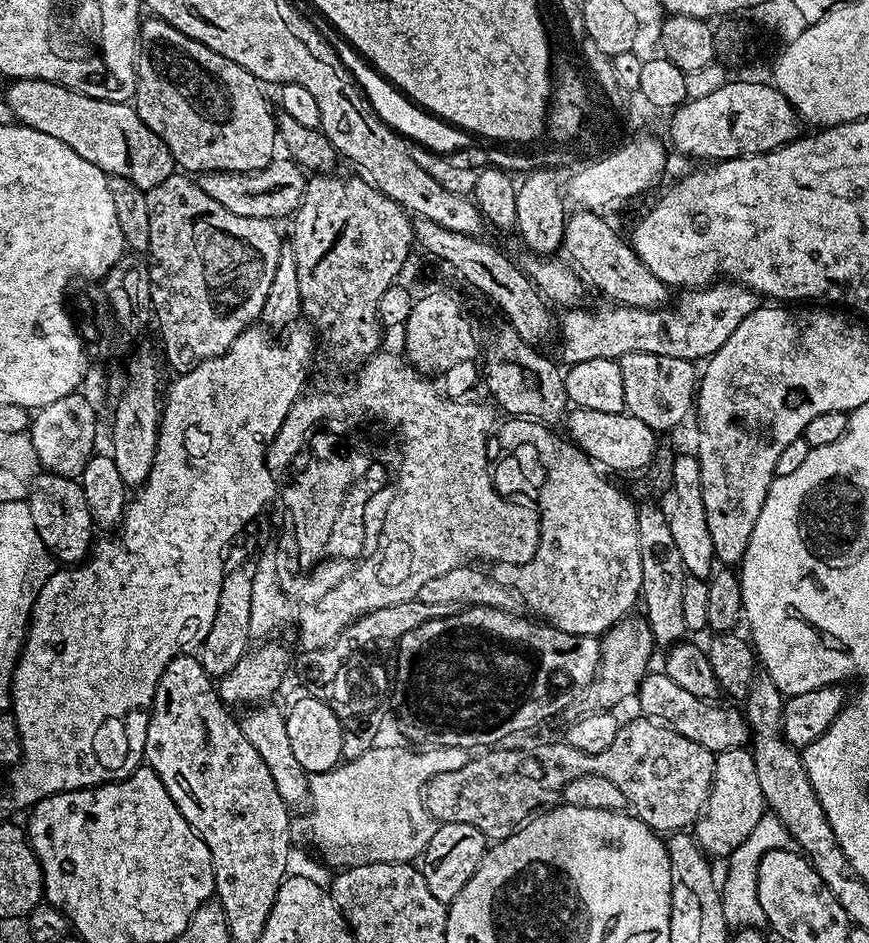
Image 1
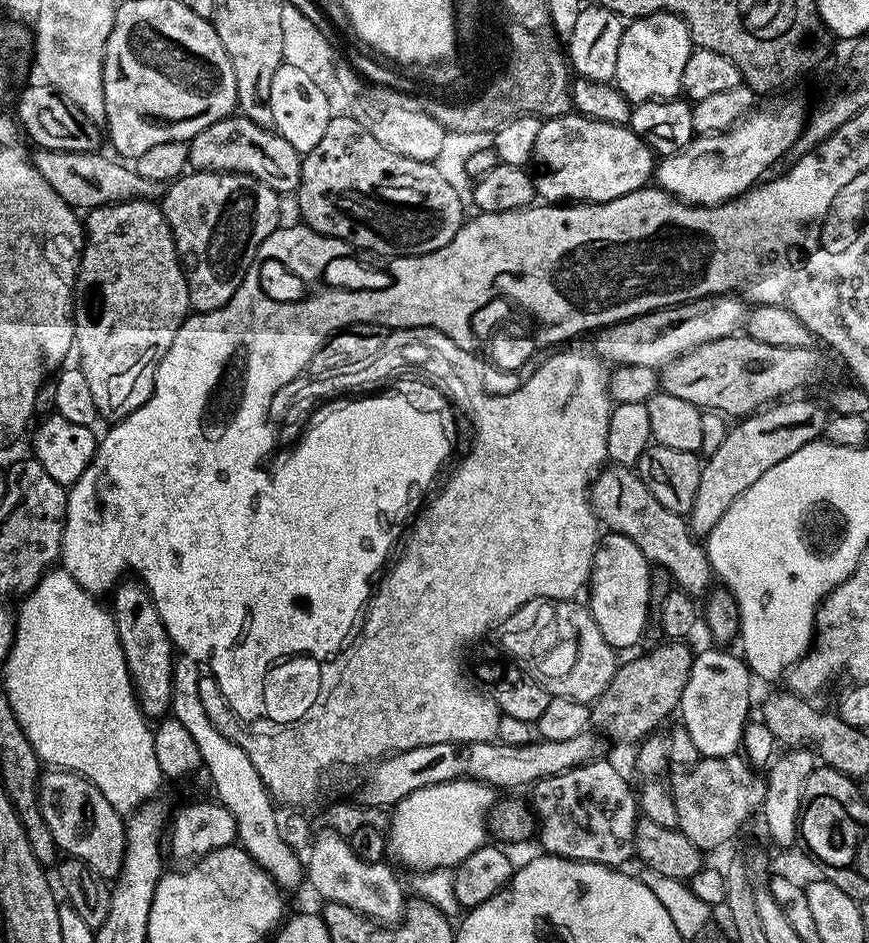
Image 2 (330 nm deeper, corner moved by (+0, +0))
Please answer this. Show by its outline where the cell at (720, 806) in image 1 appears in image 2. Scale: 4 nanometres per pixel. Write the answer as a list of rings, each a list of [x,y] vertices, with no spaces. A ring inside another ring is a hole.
[[[720,646],[711,647],[693,655],[690,678],[686,678],[686,690],[682,690],[678,720],[690,734],[701,757],[734,756],[741,751],[744,730],[750,723],[748,711],[752,708],[754,677],[737,653],[735,656],[728,652],[732,650]]]

